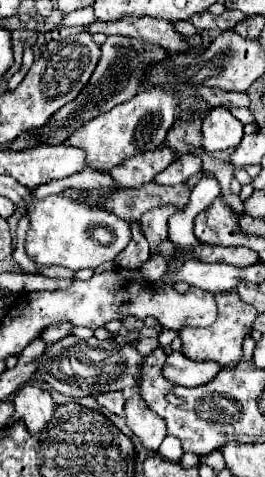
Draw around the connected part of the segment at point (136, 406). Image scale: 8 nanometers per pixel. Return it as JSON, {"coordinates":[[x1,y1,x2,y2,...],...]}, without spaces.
{"coordinates":[[137,392,125,402,125,420,131,432,141,440,143,448,157,452,167,434,165,424,161,416,155,416,155,412,151,412,147,404,143,404]]}

